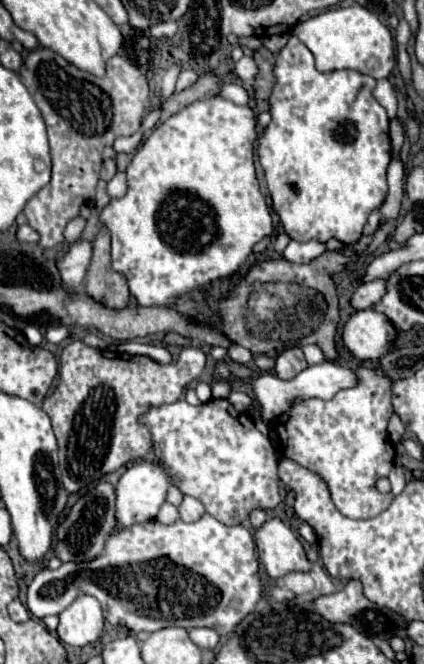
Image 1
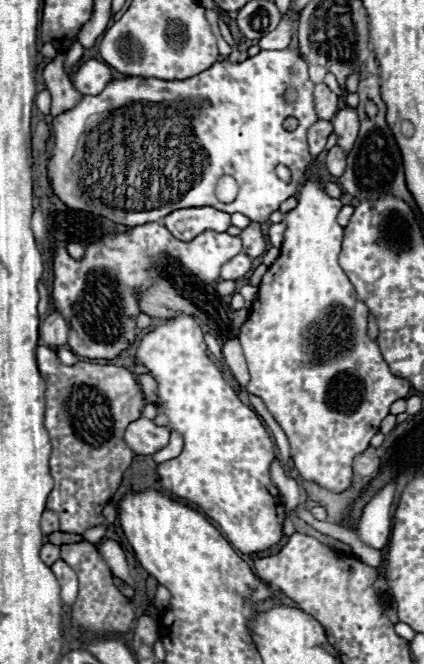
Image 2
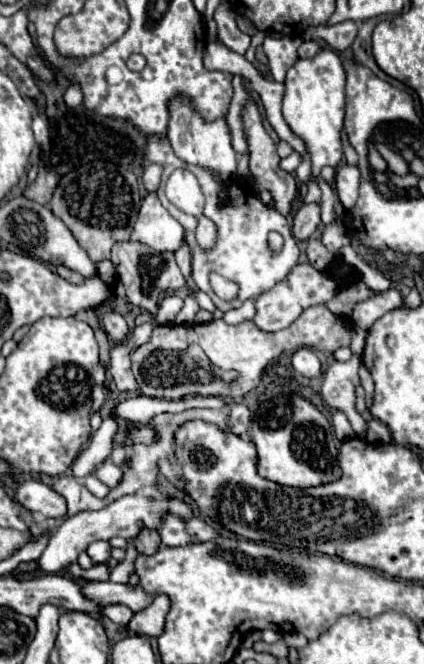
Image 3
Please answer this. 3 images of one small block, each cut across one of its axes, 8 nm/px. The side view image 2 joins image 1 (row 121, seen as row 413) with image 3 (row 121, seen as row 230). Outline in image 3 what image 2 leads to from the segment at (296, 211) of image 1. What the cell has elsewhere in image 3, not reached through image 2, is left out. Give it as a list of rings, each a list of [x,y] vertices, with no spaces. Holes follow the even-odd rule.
[[[322,50],[314,58],[298,60],[286,74],[286,94],[282,114],[290,130],[306,144],[310,154],[312,180],[316,182],[324,166],[342,164],[342,122],[344,122],[344,82],[346,74],[342,60],[332,50]]]

